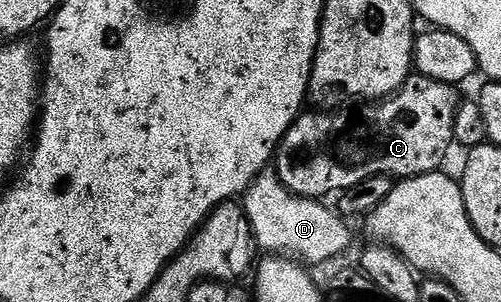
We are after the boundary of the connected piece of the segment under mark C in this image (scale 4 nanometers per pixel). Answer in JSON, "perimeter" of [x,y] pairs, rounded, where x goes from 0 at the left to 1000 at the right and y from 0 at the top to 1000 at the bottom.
{"perimeter":[[[828,242],[786,315],[756,338],[727,338],[719,368],[669,368],[663,381],[643,381],[637,368],[615,364],[599,377],[589,411],[567,440],[545,530],[547,576],[587,646],[645,666],[747,579],[776,579],[802,599],[878,563],[884,510],[908,474],[904,414],[920,338],[920,318],[908,301],[914,298],[902,278],[874,275]]]}

